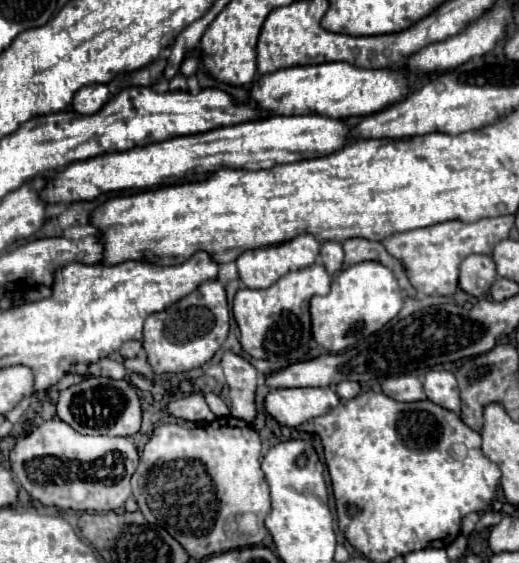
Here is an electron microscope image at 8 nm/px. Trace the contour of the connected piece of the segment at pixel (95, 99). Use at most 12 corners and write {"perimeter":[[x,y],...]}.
{"perimeter":[[90,84],[74,94],[78,114],[94,114],[108,102],[106,84]]}

